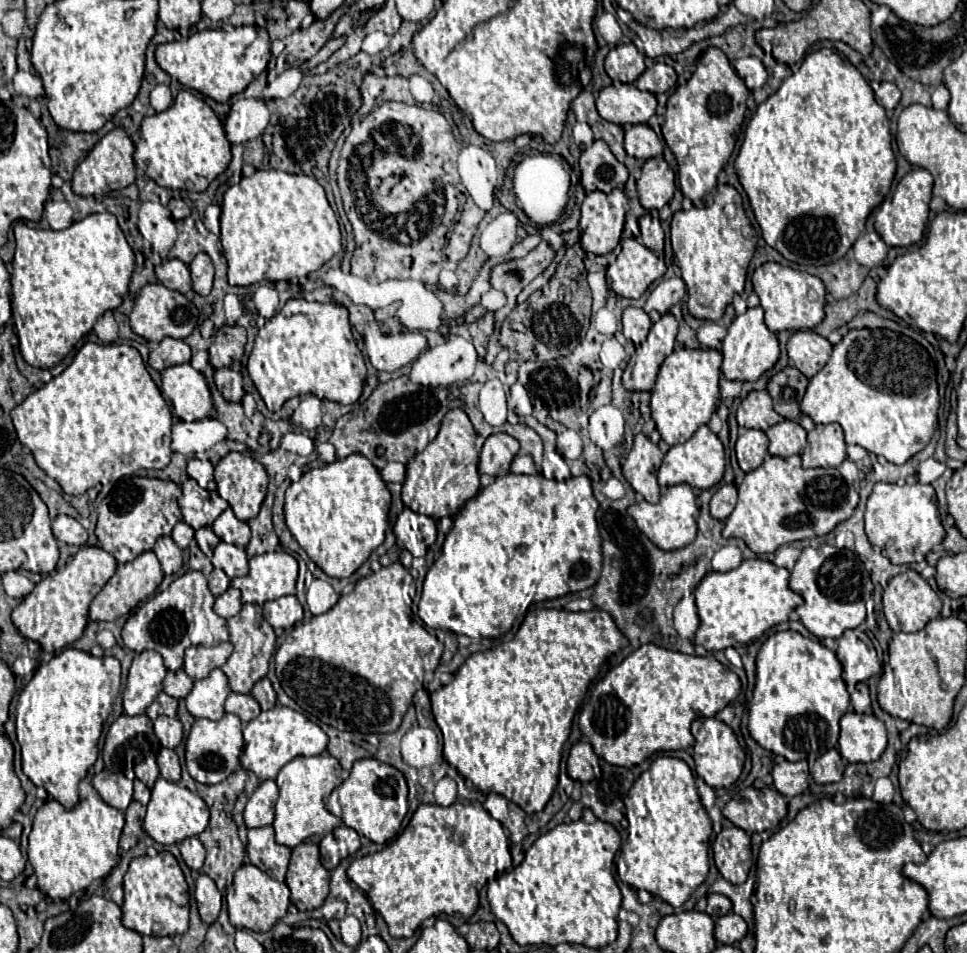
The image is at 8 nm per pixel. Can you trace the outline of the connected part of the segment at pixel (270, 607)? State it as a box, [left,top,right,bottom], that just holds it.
[263,596,303,630]

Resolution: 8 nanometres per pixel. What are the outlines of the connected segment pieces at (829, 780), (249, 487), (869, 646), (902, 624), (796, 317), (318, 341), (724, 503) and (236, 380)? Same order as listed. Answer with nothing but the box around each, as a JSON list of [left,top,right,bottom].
[[811,750,843,784],[215,452,267,520],[837,628,881,692],[883,570,941,632],[753,262,825,332],[247,300,367,412],[709,484,737,522],[215,368,243,402]]

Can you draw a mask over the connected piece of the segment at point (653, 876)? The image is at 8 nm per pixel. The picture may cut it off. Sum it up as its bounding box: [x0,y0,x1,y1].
[616,756,711,908]

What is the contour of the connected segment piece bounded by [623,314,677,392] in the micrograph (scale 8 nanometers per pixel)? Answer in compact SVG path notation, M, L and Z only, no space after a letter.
M663 314L659 322L651 326L647 340L631 356L625 372L623 386L631 392L649 392L655 386L657 370L661 362L673 352L677 334L677 320L673 314Z

